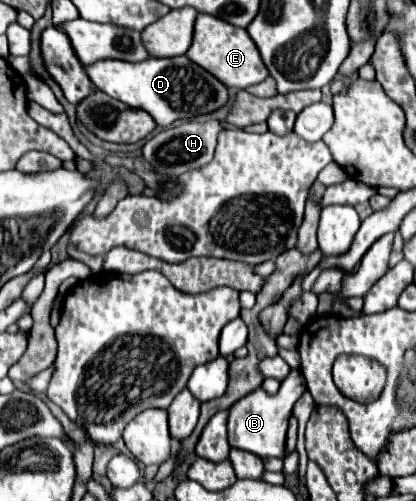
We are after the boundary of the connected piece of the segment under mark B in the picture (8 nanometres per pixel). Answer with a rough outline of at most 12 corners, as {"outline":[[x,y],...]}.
{"outline":[[298,369],[276,395],[236,401],[228,441],[262,459],[286,457],[292,407],[306,391]]}

